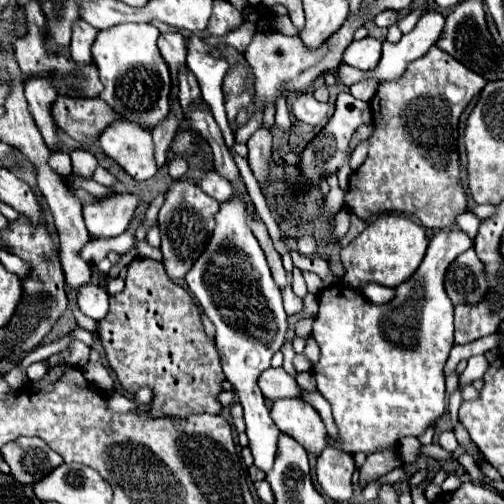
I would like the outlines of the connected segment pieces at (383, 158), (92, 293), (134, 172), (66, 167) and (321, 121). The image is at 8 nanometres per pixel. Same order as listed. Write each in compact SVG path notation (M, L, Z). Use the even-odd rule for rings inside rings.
M432 45L424 57L408 65L404 79L398 79L396 83L382 83L378 87L370 101L374 133L368 139L368 159L350 177L346 195L348 205L362 221L368 221L380 213L404 213L418 217L424 227L446 229L454 223L456 215L466 211L466 193L460 185L460 163L456 149L458 119L466 105L484 89L484 85L486 79L482 75L476 75L438 45Z
M84 285L78 289L78 307L84 315L100 321L108 315L110 295L98 285Z
M114 121L100 133L102 151L138 181L156 175L154 145L150 131L140 131L128 121Z
M62 149L58 152L50 151L48 165L60 176L67 177L72 173L72 162L69 153ZM57 153L57 156L56 156ZM58 153L63 153L64 158L58 158Z
M310 93L298 95L292 101L292 107L294 107L294 115L302 123L310 123L310 125L324 127L328 123L328 119L330 119L330 115L328 115L328 103L316 101Z

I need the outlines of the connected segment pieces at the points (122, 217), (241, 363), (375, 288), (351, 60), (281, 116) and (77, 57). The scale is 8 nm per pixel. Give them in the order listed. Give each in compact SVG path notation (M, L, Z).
M132 193L112 195L100 199L100 203L84 205L84 221L94 239L118 237L130 225L140 199Z
M230 197L220 203L216 213L216 229L192 271L186 275L188 289L216 327L216 349L226 379L234 385L238 401L244 407L246 435L254 455L254 465L268 473L274 465L278 427L274 425L266 399L258 387L258 377L270 367L272 355L282 347L288 331L288 313L282 305L282 293L276 287L264 251L254 237L248 219L246 205L238 197Z
M364 283L364 285L360 287L360 291L362 291L370 301L374 301L376 305L388 303L388 301L394 297L394 289L382 287L382 285L378 285L378 283Z
M374 37L352 41L342 55L342 63L362 71L370 71L380 61L380 47L382 47L382 41Z
M278 99L278 107L276 107L276 127L278 127L282 133L288 133L290 127L292 127L290 117L288 117L286 99Z
M80 19L80 23L76 23L76 27L72 27L70 55L76 63L84 63L84 65L92 63L92 43L94 43L96 35L98 35L98 31L82 19Z

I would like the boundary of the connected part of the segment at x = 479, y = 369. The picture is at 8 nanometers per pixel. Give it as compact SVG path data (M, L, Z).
M474 355L474 357L470 357L466 371L460 375L460 387L466 385L466 383L472 383L474 379L482 379L486 367L488 367L488 361L486 361L484 355Z

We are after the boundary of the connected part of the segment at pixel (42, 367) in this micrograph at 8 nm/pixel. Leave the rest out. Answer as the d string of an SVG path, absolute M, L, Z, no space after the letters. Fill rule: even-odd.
M38 361L38 363L32 363L32 365L28 367L28 379L30 379L30 381L42 379L42 377L46 375L46 371L48 371L48 365L46 365L46 361Z

